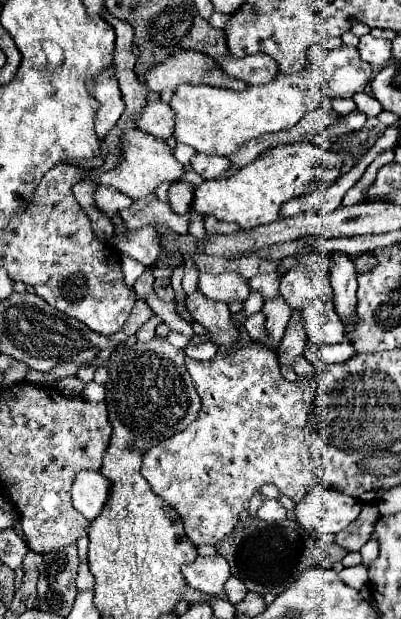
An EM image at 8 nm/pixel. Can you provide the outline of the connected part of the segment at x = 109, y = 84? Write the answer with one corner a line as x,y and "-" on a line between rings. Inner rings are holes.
102,71
94,77
94,85
90,87
90,93
100,101
100,109
96,115
96,135
104,139
108,131
116,125
120,115
124,113
124,101
118,89
118,81
112,75
112,71

